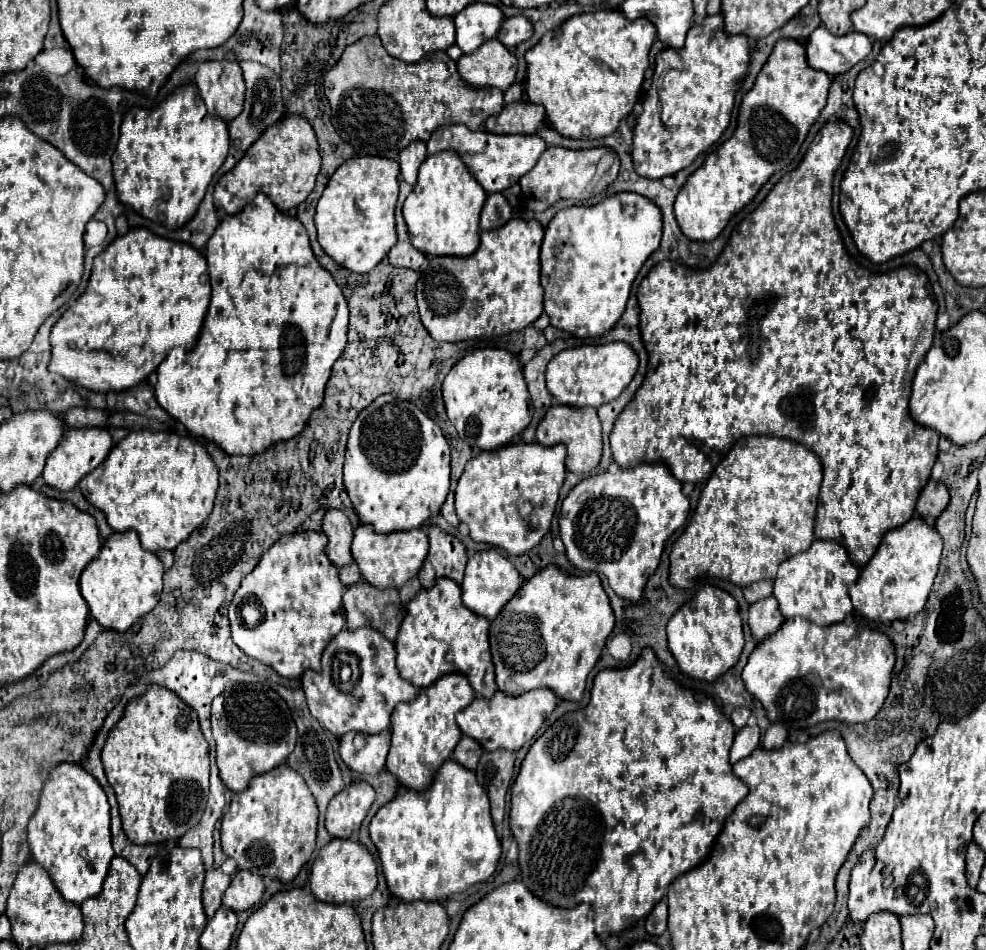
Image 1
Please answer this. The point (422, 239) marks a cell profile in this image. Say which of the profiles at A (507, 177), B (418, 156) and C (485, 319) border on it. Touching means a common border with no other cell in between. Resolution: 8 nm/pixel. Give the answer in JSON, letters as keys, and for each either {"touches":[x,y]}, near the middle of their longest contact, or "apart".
{"A":{"touches":[465,165]},"B":{"touches":[418,170]},"C":{"touches":[459,256]}}

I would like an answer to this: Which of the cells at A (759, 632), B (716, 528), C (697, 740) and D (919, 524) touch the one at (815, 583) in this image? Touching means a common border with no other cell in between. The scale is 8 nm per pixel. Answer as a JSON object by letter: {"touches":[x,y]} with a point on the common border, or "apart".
{"A":{"touches":[778,607]},"B":{"touches":[790,557]},"C":"apart","D":{"touches":[850,588]}}

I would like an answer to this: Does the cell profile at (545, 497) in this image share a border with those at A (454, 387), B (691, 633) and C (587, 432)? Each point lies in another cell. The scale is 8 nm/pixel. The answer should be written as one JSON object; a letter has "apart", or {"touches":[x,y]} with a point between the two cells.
{"A":{"touches":[498,447]},"B":"apart","C":{"touches":[554,445]}}

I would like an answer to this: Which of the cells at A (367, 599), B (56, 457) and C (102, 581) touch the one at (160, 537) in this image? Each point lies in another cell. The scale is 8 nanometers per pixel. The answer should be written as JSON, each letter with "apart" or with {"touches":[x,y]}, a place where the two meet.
{"A":"apart","B":{"touches":[97,466]},"C":{"touches":[138,538]}}

